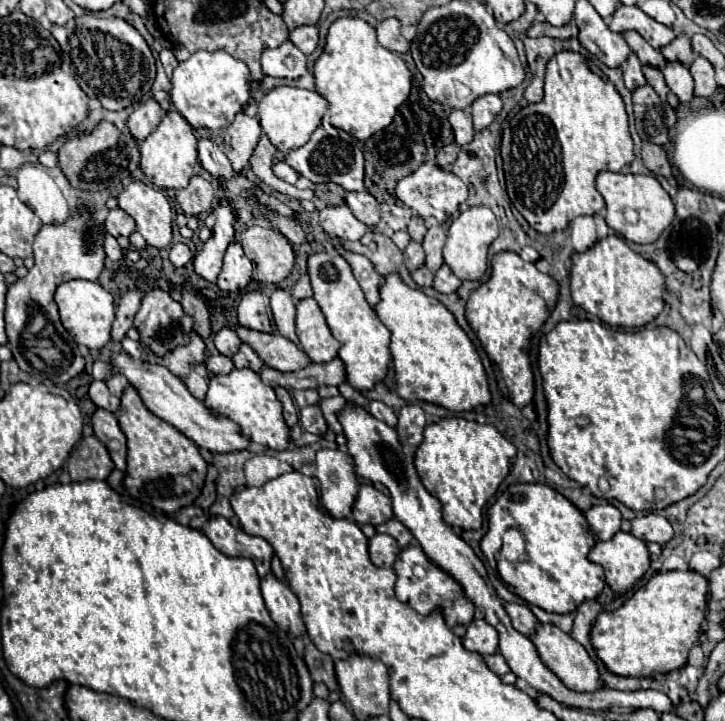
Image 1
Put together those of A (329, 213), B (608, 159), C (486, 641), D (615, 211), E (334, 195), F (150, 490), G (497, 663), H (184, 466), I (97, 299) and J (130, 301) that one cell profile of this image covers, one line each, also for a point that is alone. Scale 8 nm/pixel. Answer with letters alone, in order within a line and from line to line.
A
B
C
D
E
F H
G
I
J

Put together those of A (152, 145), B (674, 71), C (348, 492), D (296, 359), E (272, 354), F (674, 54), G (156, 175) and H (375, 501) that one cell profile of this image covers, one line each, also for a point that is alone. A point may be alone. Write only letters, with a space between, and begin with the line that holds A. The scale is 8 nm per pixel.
A G
B
C
D E
F
H

